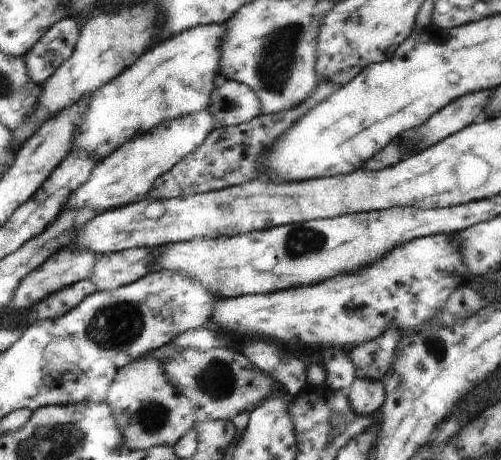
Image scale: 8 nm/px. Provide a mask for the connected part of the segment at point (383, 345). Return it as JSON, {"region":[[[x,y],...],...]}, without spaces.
{"region":[[[391,328],[382,337],[349,349],[349,356],[357,368],[357,378],[382,381],[387,370],[390,370],[395,362],[397,342],[403,336],[411,334],[415,332],[401,332]]]}

